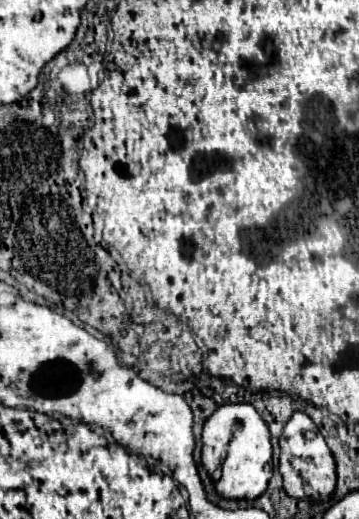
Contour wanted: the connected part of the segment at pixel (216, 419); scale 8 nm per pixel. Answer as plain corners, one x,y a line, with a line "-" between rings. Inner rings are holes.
250,403
220,405
204,423
202,433
202,465
208,473
222,469
220,481
214,485
216,493
224,499
254,501
260,497
272,477
272,445
270,429

